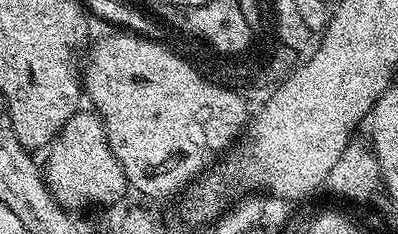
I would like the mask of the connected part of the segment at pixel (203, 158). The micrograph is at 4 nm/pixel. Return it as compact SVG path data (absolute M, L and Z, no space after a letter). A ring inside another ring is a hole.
M114 30L111 33L111 36L106 36L103 40L96 41L94 45L92 45L93 43L89 45L89 48L91 47L90 53L87 54L86 64L84 60L84 67L80 72L84 96L88 104L90 100L89 107L97 112L98 117L102 120L102 125L108 138L108 146L112 150L112 154L116 154L116 162L120 162L120 166L124 170L127 185L133 191L135 188L142 196L151 196L154 200L166 200L169 196L176 195L178 191L179 195L183 190L189 188L203 172L207 171L243 135L248 123L246 104L242 101L241 91L235 90L233 87L223 88L214 84L213 79L207 77L205 80L184 57L177 56L174 52L169 52L165 48L167 46L165 43L157 40L147 40L145 36L136 36L133 32L125 30Z

